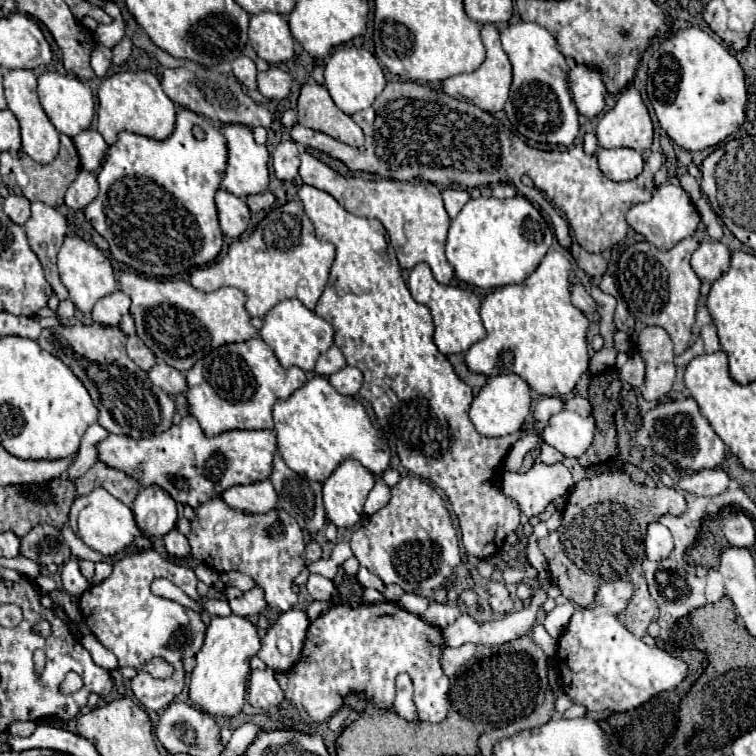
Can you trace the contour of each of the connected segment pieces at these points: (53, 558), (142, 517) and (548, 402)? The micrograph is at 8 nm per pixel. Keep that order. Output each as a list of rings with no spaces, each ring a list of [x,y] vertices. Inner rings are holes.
[[[38,524],[26,536],[20,538],[20,554],[24,554],[26,558],[32,558],[32,560],[38,560],[42,566],[48,566],[52,562],[62,566],[68,558],[68,546],[64,542],[60,542],[60,530],[58,528],[48,526],[48,524]]]
[[[156,484],[144,488],[136,496],[132,512],[136,514],[142,534],[154,538],[162,538],[166,532],[170,532],[178,520],[176,500]]]
[[[542,398],[534,410],[534,420],[536,420],[536,428],[538,432],[542,432],[542,428],[546,426],[546,420],[564,410],[564,400],[562,398]]]

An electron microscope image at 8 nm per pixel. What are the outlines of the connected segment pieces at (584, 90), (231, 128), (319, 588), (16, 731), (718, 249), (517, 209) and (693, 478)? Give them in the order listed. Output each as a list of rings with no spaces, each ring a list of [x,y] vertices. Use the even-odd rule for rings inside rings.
[[[576,64],[570,70],[568,78],[570,78],[570,92],[578,106],[578,112],[586,118],[596,118],[604,110],[608,96],[602,72],[586,64]]]
[[[228,124],[220,128],[220,134],[226,140],[228,148],[228,160],[226,160],[226,172],[222,178],[222,188],[232,192],[238,198],[246,198],[248,194],[260,194],[268,188],[268,150],[266,146],[260,146],[254,142],[252,130],[242,124]]]
[[[310,574],[308,582],[306,582],[308,594],[312,600],[320,600],[320,602],[330,602],[330,590],[332,590],[332,582],[324,576],[318,574]]]
[[[14,722],[10,726],[10,734],[14,734],[14,736],[30,736],[34,732],[34,728],[36,728],[34,722]]]
[[[704,242],[692,254],[692,268],[700,279],[717,280],[730,268],[730,250],[722,242]]]
[[[476,198],[468,200],[460,214],[452,220],[446,240],[446,258],[454,274],[478,288],[500,288],[518,284],[540,264],[554,236],[542,214],[524,198],[508,200]]]
[[[702,470],[680,478],[680,488],[696,496],[718,496],[728,490],[730,478],[724,470]]]

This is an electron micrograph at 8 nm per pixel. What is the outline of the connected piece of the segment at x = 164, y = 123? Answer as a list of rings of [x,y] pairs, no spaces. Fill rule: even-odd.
[[[122,72],[108,76],[98,88],[98,132],[106,144],[114,144],[122,130],[152,138],[166,140],[176,126],[176,106],[166,96],[160,80],[150,72]]]

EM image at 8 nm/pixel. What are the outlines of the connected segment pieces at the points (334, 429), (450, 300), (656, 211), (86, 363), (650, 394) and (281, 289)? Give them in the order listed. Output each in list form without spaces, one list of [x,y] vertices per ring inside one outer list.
[[[314,376],[288,400],[274,404],[274,432],[278,436],[280,456],[288,468],[320,484],[344,460],[356,460],[374,476],[382,476],[394,456],[392,446],[380,436],[364,404],[352,396],[338,394],[324,376]]]
[[[420,262],[410,272],[408,290],[416,302],[426,304],[430,308],[432,318],[434,318],[434,344],[442,354],[466,352],[474,342],[478,342],[486,336],[482,318],[480,318],[480,296],[476,292],[472,292],[470,288],[438,284],[434,280],[428,264]]]
[[[660,184],[652,196],[652,200],[644,204],[636,204],[628,210],[626,222],[630,228],[634,228],[638,234],[642,234],[650,244],[654,244],[660,250],[670,250],[680,240],[692,236],[698,230],[700,214],[696,212],[690,196],[674,184]]]
[[[60,324],[44,328],[36,340],[42,350],[58,356],[86,386],[100,412],[98,422],[112,434],[130,438],[152,438],[172,426],[174,400],[154,386],[126,354],[126,334],[116,326],[102,324]]]
[[[646,326],[636,334],[634,348],[640,352],[646,374],[640,392],[648,402],[662,402],[672,392],[672,382],[676,376],[672,340],[668,332],[660,326]]]
[[[288,202],[272,208],[246,238],[230,242],[226,256],[194,268],[190,284],[202,292],[212,292],[222,286],[234,286],[246,296],[246,312],[250,316],[264,316],[274,304],[298,298],[308,310],[314,310],[322,288],[326,286],[330,264],[334,262],[334,246],[314,236],[314,226],[300,202]]]

